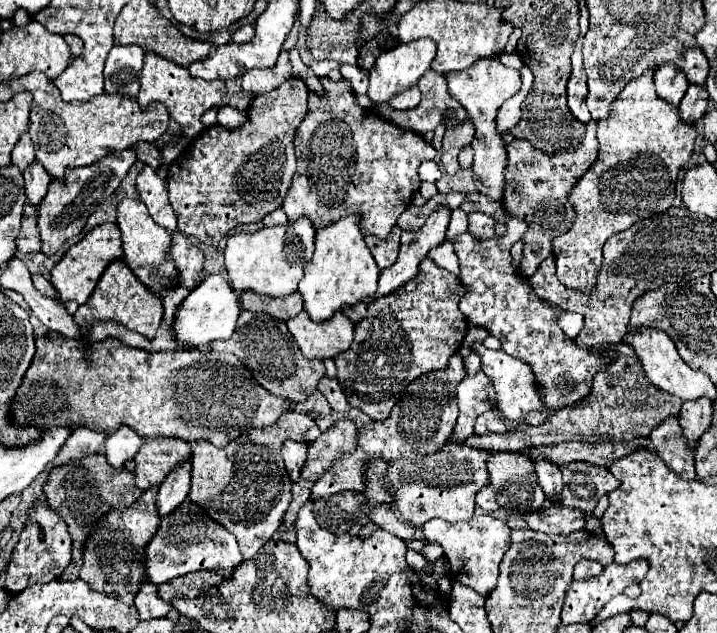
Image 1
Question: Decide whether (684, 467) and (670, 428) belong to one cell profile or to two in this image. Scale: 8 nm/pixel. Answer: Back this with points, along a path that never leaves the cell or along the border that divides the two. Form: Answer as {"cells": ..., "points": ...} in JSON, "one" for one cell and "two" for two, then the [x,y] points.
{"cells":"one","points":[[689,462]]}

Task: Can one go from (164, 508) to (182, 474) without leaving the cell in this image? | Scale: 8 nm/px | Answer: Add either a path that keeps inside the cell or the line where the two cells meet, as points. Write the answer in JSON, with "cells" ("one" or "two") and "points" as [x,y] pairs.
{"cells":"one","points":[[168,502]]}

